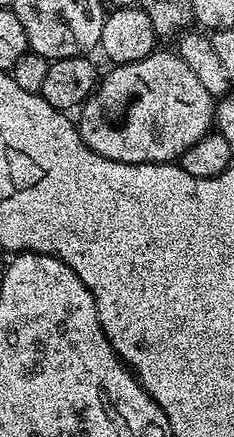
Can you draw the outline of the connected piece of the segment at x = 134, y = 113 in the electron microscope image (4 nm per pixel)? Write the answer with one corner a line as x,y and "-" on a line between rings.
155,50
151,56
140,62
111,67
111,72
101,77
90,99
81,105
77,113
79,116
76,116
78,133
96,154
112,158
112,162
168,164
181,158
188,146
196,146
200,138
210,135
214,128
215,97
204,90
204,85
196,79
192,70
188,70
184,58
180,58
177,51
162,51

